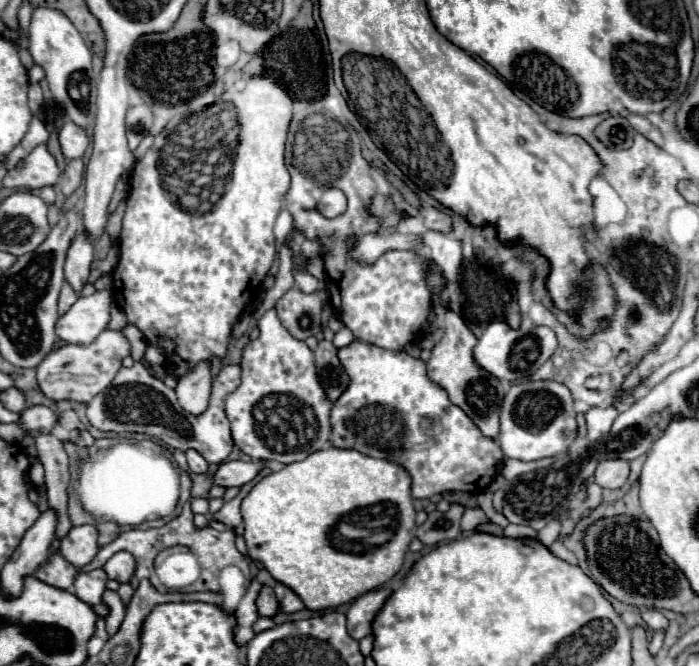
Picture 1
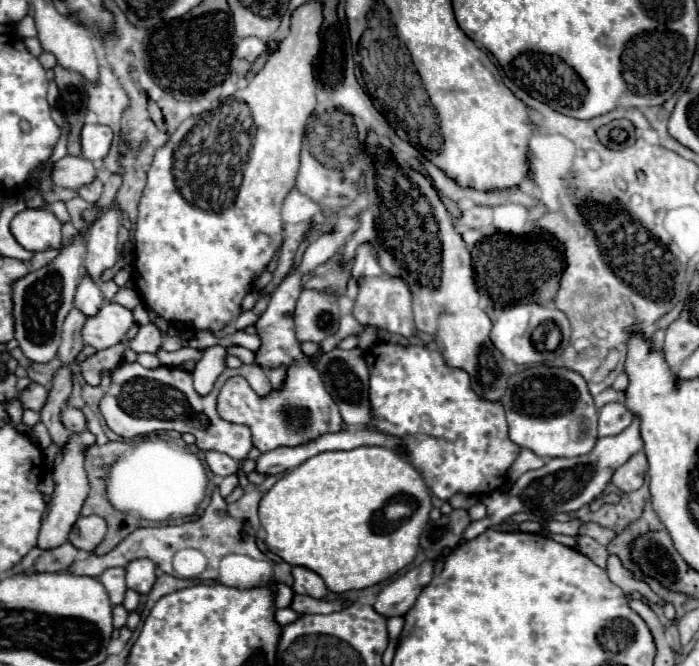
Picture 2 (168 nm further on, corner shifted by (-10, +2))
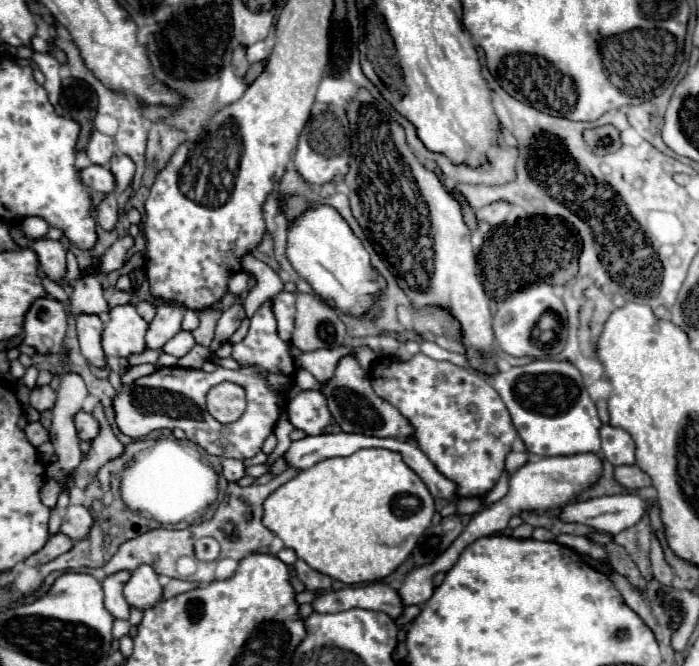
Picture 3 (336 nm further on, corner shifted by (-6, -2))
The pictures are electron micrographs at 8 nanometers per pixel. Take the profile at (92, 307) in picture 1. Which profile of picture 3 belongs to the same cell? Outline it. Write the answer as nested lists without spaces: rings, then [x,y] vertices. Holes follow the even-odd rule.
[[[132,304],[112,308],[110,322],[102,332],[102,348],[106,356],[128,358],[132,354],[142,354],[146,350],[146,330],[148,322],[136,312]]]

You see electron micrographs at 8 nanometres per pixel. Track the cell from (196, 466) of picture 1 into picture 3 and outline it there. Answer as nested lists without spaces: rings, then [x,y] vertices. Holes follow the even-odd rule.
[[[222,460],[222,474],[228,482],[238,482],[246,476],[246,466],[242,460]]]

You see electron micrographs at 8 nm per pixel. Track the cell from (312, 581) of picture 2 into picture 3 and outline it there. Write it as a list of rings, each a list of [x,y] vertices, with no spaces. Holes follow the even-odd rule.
[[[296,560],[294,566],[296,566],[298,578],[306,584],[308,590],[318,590],[318,588],[330,590],[330,586],[332,586],[332,582],[334,582],[330,576],[324,576],[322,572],[316,572],[316,570],[310,568],[304,560]]]

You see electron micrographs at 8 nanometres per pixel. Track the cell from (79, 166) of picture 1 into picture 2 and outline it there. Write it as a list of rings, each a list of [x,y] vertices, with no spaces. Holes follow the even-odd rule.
[[[98,178],[92,184],[86,184],[84,188],[78,188],[78,196],[84,198],[86,202],[90,202],[90,204],[94,204],[98,200],[100,192],[102,192],[102,182]]]

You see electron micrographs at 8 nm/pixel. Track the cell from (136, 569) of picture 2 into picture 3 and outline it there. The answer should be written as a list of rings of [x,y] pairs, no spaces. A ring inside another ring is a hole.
[[[140,566],[132,572],[130,582],[124,586],[124,596],[132,608],[152,608],[162,600],[162,586],[158,574],[150,566]]]

